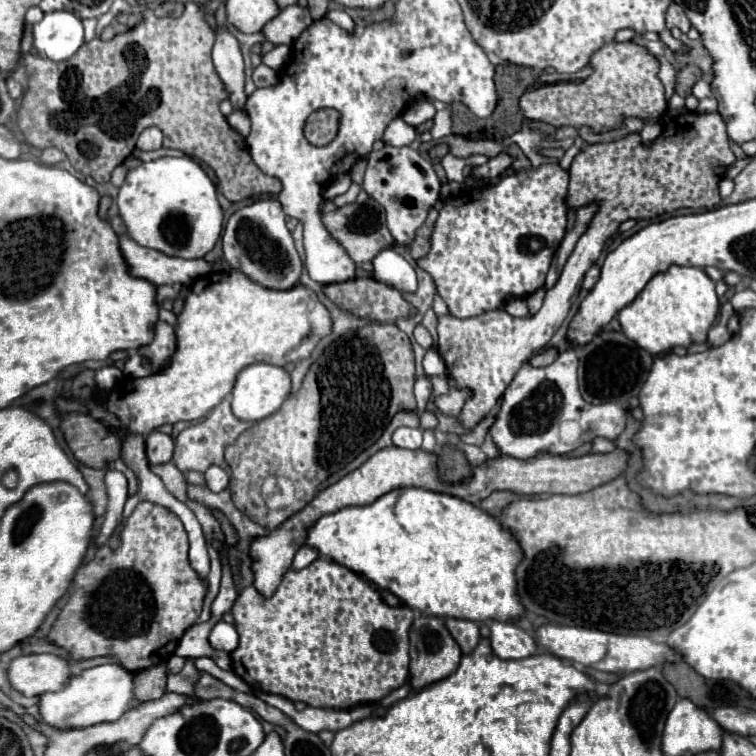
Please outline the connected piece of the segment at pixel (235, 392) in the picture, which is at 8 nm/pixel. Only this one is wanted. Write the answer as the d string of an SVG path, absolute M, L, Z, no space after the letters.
M268 363L248 365L238 373L232 389L232 413L240 421L260 421L278 411L288 393L290 393L290 375L286 369Z

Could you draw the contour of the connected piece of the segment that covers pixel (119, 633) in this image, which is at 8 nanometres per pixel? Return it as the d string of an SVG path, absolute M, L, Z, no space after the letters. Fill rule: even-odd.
M142 501L134 513L122 521L118 545L110 547L106 543L98 547L94 559L76 571L74 591L54 621L48 633L48 643L64 647L72 661L108 655L118 657L124 669L138 673L166 663L174 655L182 633L196 623L204 595L206 581L200 581L188 563L188 537L182 521L170 509Z

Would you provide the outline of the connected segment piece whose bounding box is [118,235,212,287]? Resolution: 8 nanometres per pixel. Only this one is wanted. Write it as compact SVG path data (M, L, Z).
M118 235L120 251L128 265L128 271L136 279L146 279L152 285L192 285L198 277L212 271L212 265L204 259L178 259L162 255L160 251L138 247L130 237Z

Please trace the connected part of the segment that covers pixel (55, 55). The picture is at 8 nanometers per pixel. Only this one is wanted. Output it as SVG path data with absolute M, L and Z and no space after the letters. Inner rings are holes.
M70 11L46 13L40 23L34 25L36 51L52 61L70 59L84 43L82 19Z

